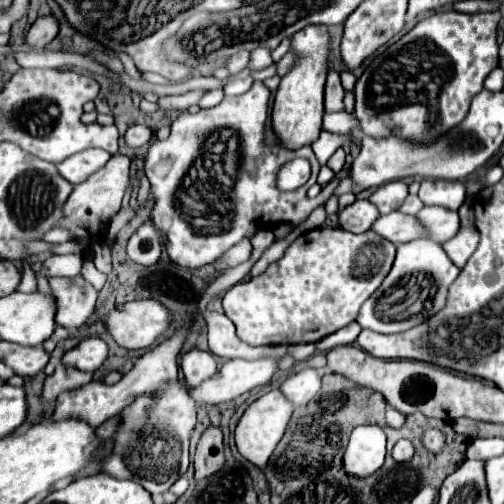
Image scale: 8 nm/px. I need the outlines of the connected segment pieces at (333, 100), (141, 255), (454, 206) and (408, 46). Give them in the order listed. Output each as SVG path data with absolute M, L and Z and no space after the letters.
M330 70L328 72L328 80L326 80L326 112L342 112L344 110L344 88L340 84L340 76Z
M152 222L142 224L132 238L128 240L128 258L140 266L152 266L158 262L160 256L160 244L158 244L158 234Z
M422 180L420 184L420 200L426 206L444 206L448 210L458 210L464 202L466 188L460 182L450 180Z
M438 12L430 18L418 22L406 36L392 44L384 54L376 56L364 74L358 78L356 110L354 116L362 134L376 140L398 136L412 144L434 144L442 134L450 132L460 124L470 108L472 98L484 88L484 78L498 66L498 30L500 12L478 12L478 14L460 14L460 12Z

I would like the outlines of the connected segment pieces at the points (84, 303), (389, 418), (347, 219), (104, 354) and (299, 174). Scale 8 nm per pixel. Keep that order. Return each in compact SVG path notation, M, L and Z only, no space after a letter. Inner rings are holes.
M82 276L48 280L56 296L56 324L76 330L86 324L94 312L98 292Z
M392 406L386 408L386 422L388 422L388 426L392 426L392 428L400 428L400 426L404 424L404 420L406 420L404 414L400 414L400 412L394 410Z
M356 200L354 204L338 212L340 228L354 232L354 234L362 234L364 230L368 230L376 222L378 216L380 216L378 208L368 200Z
M86 338L76 348L64 354L64 364L80 370L96 372L108 358L108 344L102 338Z
M296 158L290 160L288 164L284 164L278 174L276 174L276 186L282 192L292 192L296 188L300 188L302 184L306 184L306 180L310 178L310 164L304 158Z

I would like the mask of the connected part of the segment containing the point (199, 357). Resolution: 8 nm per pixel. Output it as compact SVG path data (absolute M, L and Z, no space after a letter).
M192 348L190 352L186 352L182 356L180 368L182 368L186 384L190 388L196 388L196 384L202 384L204 380L208 380L216 374L216 362L214 362L212 354L198 350L198 348Z

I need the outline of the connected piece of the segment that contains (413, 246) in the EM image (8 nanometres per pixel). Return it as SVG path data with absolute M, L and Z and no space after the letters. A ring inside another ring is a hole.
M420 238L420 240L406 242L406 244L398 244L396 248L398 248L396 260L394 260L390 274L384 278L382 286L364 302L364 306L358 314L358 324L362 328L370 328L380 334L406 332L408 328L414 328L416 324L422 324L424 320L432 318L434 312L440 312L444 308L448 288L460 274L460 270L452 264L452 260L446 256L442 246L432 240ZM398 312L404 312L410 318L398 320ZM418 312L422 312L422 314L418 314Z

